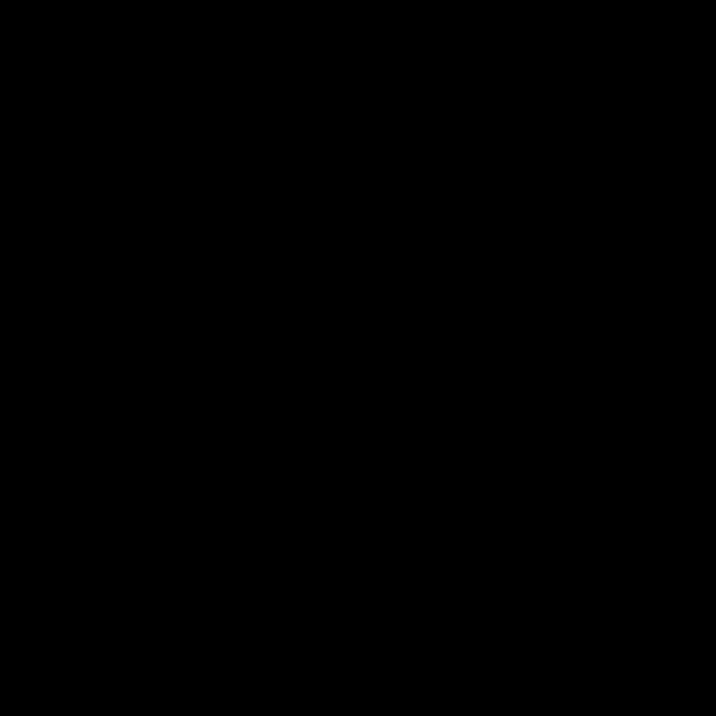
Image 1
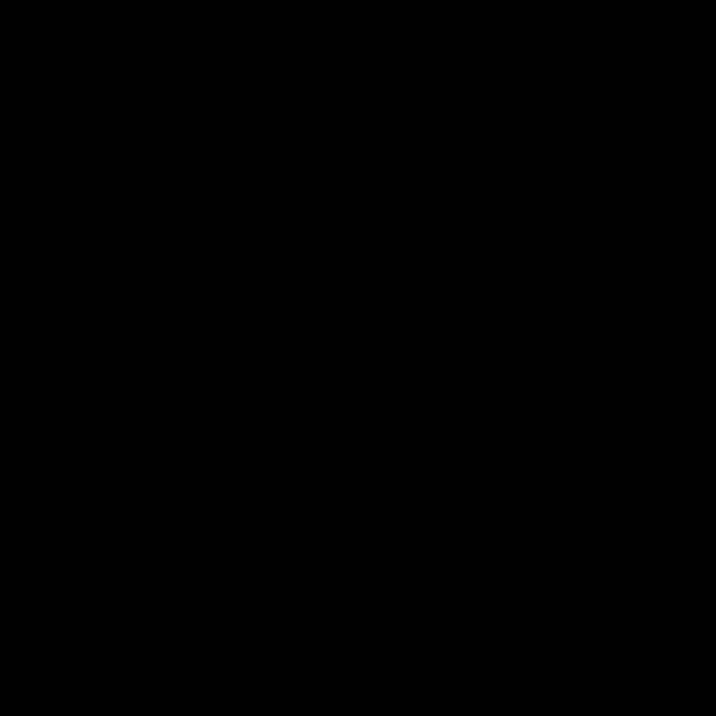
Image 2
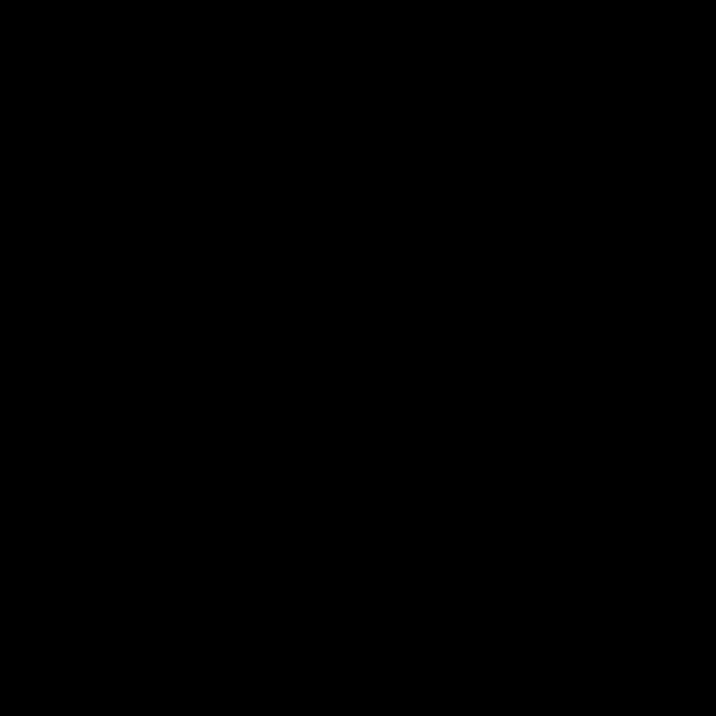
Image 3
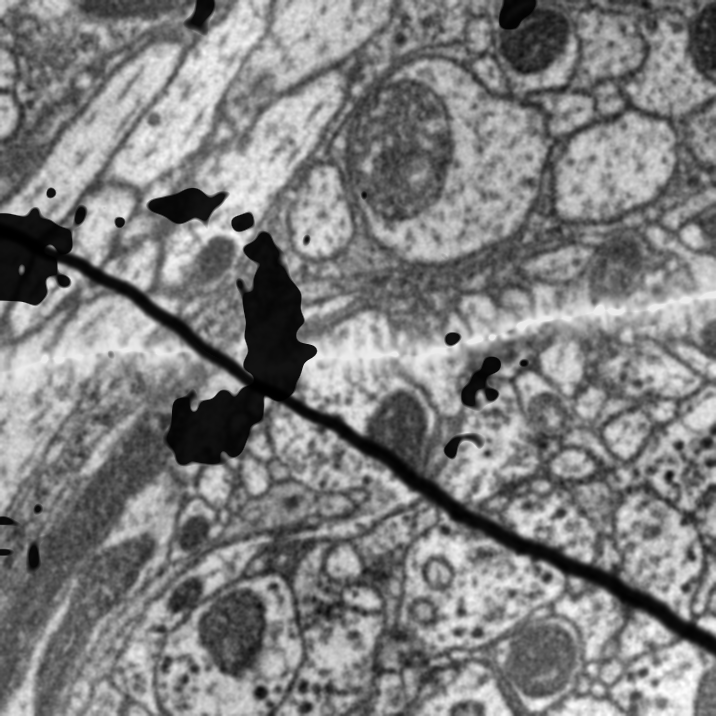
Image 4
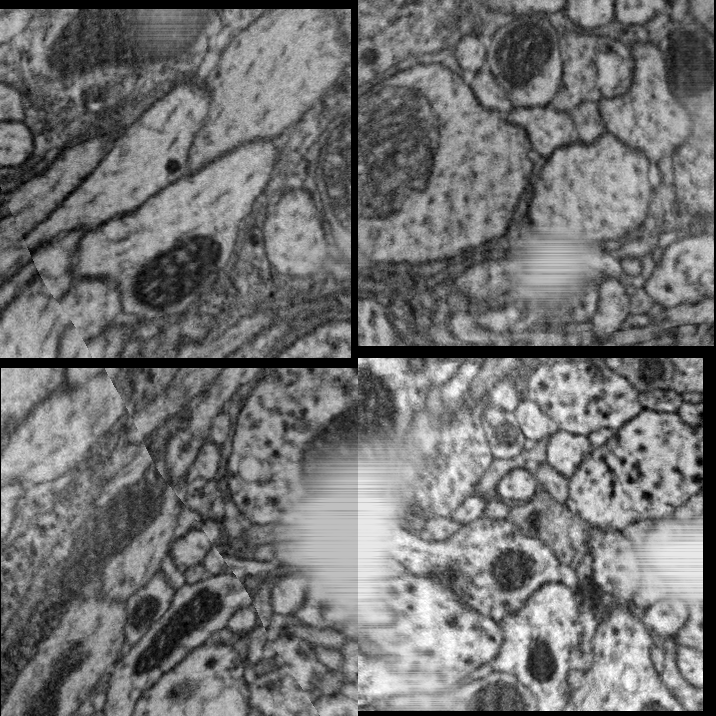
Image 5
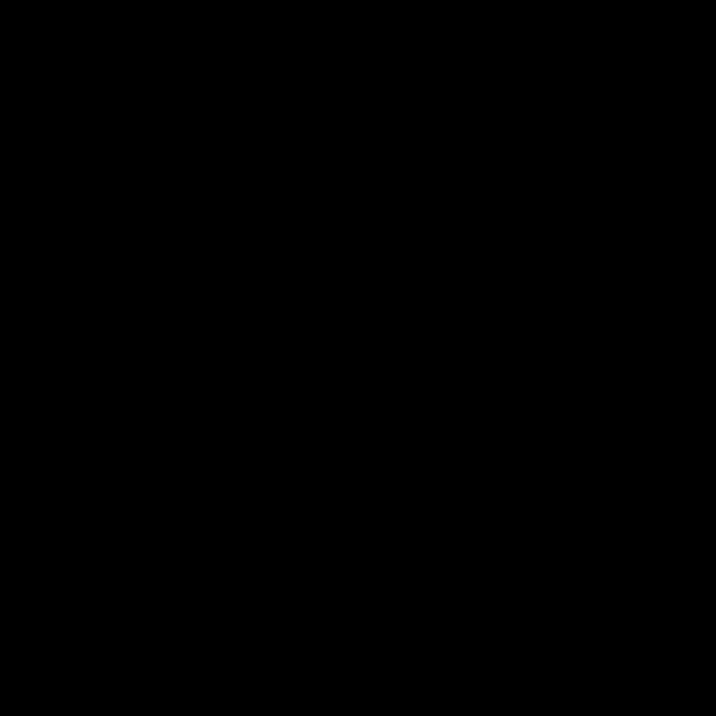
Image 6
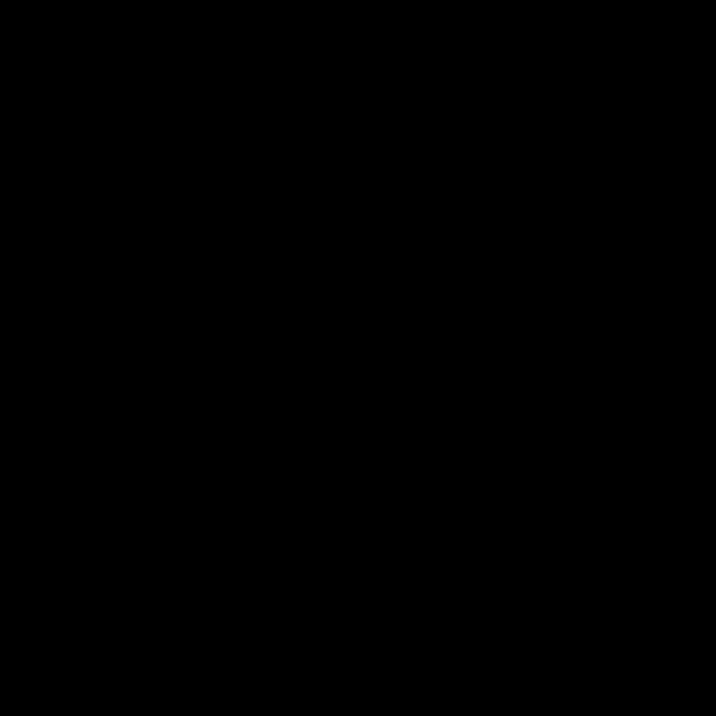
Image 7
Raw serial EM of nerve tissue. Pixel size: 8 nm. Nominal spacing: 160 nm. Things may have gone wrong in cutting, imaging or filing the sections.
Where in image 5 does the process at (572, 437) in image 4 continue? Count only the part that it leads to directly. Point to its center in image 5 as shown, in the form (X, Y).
(553, 481)

